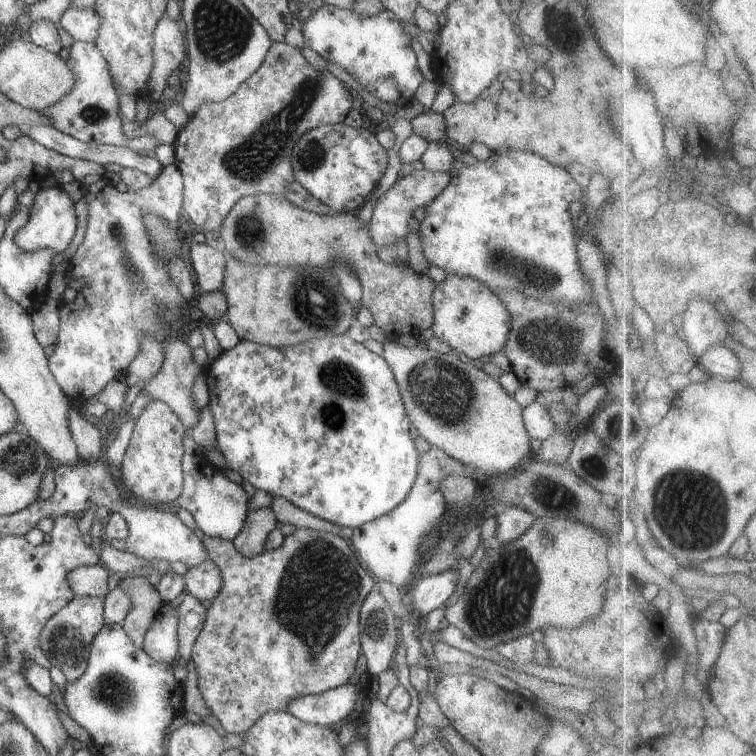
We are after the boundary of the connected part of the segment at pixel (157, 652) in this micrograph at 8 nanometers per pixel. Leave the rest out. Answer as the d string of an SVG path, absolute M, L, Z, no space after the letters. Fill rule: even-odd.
M165 603L146 631L142 648L155 661L175 664L179 656L179 610Z

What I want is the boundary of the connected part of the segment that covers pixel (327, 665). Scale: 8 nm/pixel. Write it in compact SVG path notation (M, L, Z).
M296 529L292 534L285 536L283 543L274 550L264 551L262 554L246 558L239 553L232 541L219 539L218 537L205 537L203 540L205 551L221 570L223 585L216 598L212 600L212 606L207 609L207 617L193 646L192 659L195 662L199 679L198 686L207 707L212 710L212 715L222 724L227 733L245 734L256 721L268 711L285 711L287 704L301 696L320 694L330 689L348 683L355 670L360 655L363 654L360 640L360 607L364 599L376 586L374 576L370 576L360 564L357 554L351 544L336 534L316 532L308 529Z

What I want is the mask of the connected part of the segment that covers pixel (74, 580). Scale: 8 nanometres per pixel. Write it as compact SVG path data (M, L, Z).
M101 563L84 565L67 574L68 586L77 595L102 597L108 594L109 570Z

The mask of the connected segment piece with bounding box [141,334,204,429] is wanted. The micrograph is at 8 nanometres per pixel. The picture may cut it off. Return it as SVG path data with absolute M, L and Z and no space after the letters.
M164 338L162 340L164 349L164 362L158 374L141 388L146 392L146 397L152 401L162 401L181 418L186 429L193 429L199 421L199 409L196 408L192 399L192 386L196 376L204 370L204 365L197 363L192 358L192 349L180 338Z

